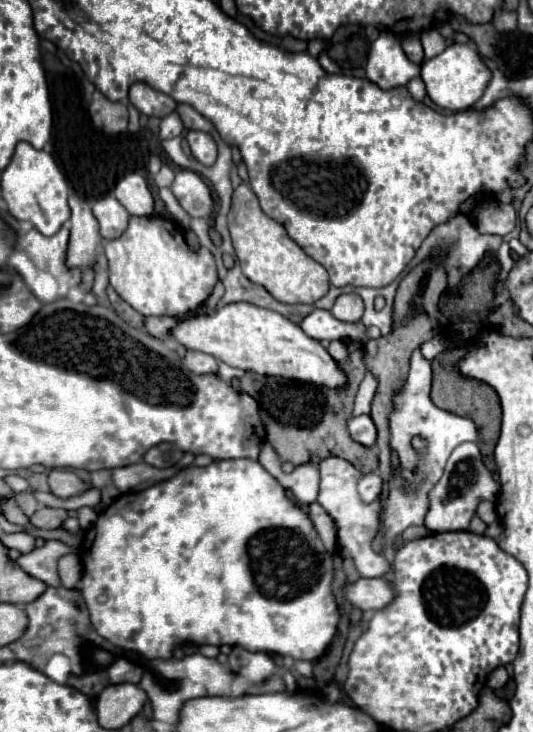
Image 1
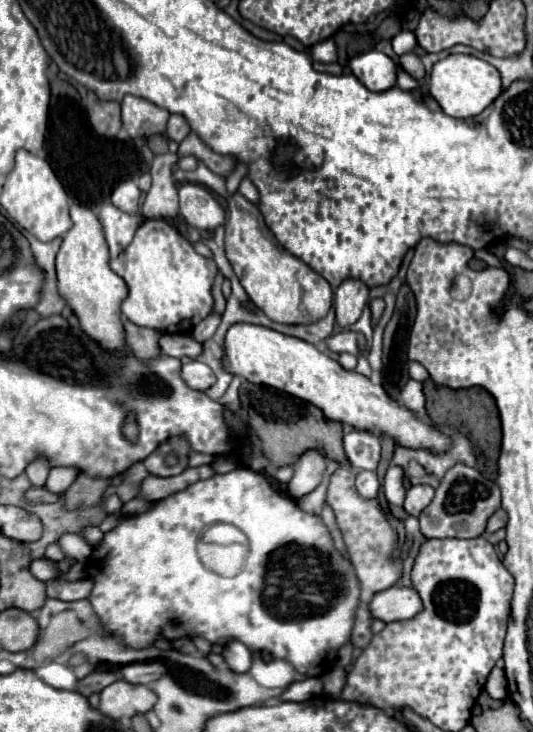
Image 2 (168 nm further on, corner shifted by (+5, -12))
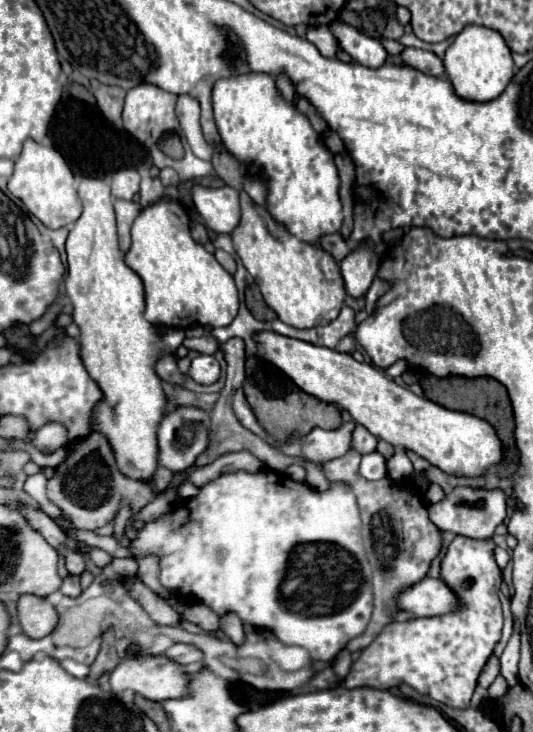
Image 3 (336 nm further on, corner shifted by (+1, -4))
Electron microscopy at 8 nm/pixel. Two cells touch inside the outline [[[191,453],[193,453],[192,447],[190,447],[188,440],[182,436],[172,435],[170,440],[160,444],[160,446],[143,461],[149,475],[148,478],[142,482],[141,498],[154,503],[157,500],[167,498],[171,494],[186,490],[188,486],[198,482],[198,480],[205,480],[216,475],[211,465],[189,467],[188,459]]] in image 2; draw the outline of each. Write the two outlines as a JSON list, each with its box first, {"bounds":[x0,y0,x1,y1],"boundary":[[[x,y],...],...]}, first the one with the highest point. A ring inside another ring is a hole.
[{"bounds":[143,435,193,476],"boundary":[[[172,435],[143,461],[151,476],[177,476],[189,467],[188,459],[193,453],[188,440]]]},{"bounds":[140,465,216,503],"boundary":[[[211,465],[188,467],[177,476],[160,477],[148,475],[148,478],[142,482],[140,496],[154,503],[157,500],[167,498],[171,494],[186,490],[188,486],[198,482],[198,480],[212,478],[214,475],[216,475],[216,472],[214,472]]]}]

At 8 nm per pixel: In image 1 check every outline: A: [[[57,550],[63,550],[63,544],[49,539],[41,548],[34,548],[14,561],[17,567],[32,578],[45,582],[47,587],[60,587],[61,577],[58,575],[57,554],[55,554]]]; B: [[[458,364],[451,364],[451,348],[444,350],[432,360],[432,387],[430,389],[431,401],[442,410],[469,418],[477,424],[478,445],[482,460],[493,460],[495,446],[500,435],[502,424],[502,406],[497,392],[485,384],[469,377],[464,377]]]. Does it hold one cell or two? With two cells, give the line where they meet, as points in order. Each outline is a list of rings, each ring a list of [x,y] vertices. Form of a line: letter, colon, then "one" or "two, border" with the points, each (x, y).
A: one
B: one

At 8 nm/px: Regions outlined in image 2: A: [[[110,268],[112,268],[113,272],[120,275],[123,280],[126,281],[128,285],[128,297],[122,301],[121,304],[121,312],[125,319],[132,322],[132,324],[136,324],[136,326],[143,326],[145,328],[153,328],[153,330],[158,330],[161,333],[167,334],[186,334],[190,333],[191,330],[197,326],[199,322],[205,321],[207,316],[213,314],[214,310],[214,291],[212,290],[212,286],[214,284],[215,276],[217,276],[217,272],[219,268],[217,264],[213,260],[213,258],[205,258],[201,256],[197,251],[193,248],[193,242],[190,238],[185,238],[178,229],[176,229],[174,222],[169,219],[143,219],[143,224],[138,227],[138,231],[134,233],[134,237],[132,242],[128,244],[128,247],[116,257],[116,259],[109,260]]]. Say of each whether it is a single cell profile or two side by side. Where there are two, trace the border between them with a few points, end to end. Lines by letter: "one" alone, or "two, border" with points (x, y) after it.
A: one

